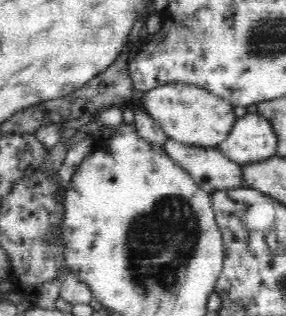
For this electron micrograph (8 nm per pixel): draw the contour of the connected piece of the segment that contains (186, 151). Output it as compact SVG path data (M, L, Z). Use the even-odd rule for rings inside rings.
M169 139L164 153L184 168L194 181L211 197L214 192L249 189L242 168L229 161L217 149L181 146Z

